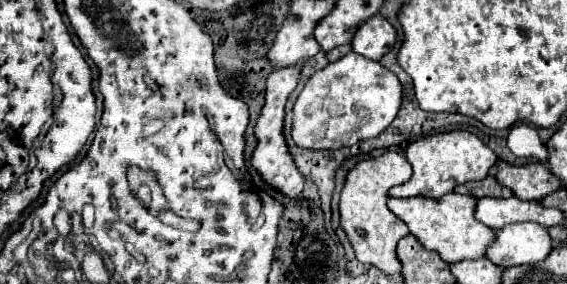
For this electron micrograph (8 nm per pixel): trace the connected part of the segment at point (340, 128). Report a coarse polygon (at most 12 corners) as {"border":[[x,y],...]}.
{"border":[[349,52],[307,80],[293,106],[299,148],[375,138],[401,82]]}

